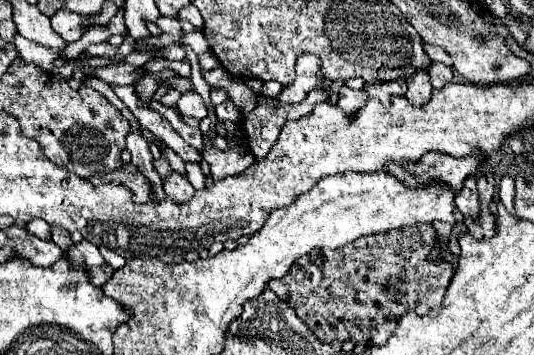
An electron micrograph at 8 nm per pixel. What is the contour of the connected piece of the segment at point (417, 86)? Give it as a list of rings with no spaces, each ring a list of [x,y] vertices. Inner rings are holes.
[[[421,71],[419,75],[415,75],[415,79],[409,79],[409,89],[407,89],[405,97],[415,107],[423,107],[431,99],[431,93],[433,93],[433,87],[429,83],[429,75],[425,71]]]

